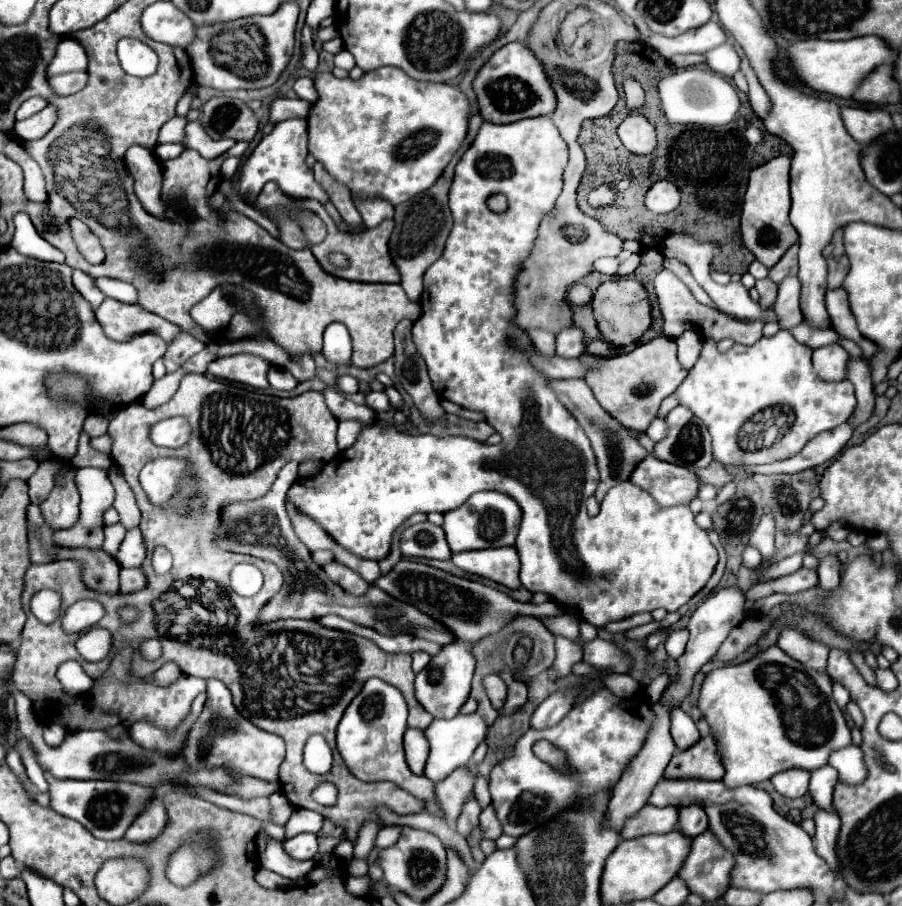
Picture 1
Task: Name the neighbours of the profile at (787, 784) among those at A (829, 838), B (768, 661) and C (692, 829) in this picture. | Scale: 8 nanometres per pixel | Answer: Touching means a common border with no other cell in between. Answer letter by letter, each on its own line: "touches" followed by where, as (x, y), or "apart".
A: apart
B: touches (790, 768)
C: apart

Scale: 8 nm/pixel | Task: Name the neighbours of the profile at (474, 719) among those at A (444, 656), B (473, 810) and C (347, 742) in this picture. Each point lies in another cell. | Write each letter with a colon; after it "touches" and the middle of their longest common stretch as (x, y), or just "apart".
A: touches (447, 718)
B: apart
C: touches (428, 778)

